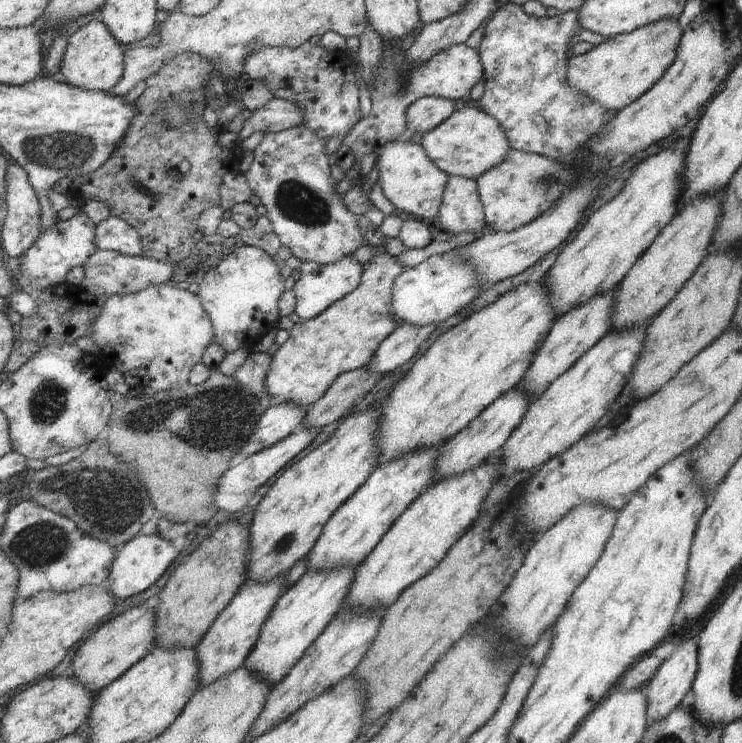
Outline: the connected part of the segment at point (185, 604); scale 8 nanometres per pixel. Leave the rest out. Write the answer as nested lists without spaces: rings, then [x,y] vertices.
[[[225,520],[202,543],[202,546],[193,552],[185,563],[180,565],[169,576],[166,585],[159,594],[160,602],[157,607],[158,616],[156,619],[157,645],[165,647],[199,647],[208,631],[216,624],[220,615],[232,604],[238,593],[242,590],[248,580],[248,561],[252,554],[252,530],[251,523],[243,526],[241,522]]]

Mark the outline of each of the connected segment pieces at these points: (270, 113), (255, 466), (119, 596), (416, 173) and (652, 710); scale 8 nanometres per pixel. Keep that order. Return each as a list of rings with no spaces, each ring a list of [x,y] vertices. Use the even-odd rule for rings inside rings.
[[[274,98],[251,112],[247,125],[251,132],[257,134],[285,131],[304,124],[304,113],[287,100]]]
[[[302,426],[292,436],[275,444],[275,446],[268,447],[245,461],[234,463],[218,484],[218,494],[213,498],[215,509],[226,511],[230,514],[241,510],[247,501],[252,498],[259,486],[265,486],[273,476],[277,476],[285,466],[289,466],[291,460],[295,460],[313,442],[313,439],[312,429]]]
[[[157,532],[150,536],[139,535],[127,545],[116,550],[116,561],[102,586],[116,600],[124,600],[151,588],[165,575],[169,566],[177,561],[179,561],[179,552],[173,542],[164,540]]]
[[[416,139],[409,142],[390,141],[381,149],[376,164],[379,177],[377,182],[398,213],[426,221],[440,216],[440,207],[450,176],[427,157]]]
[[[697,637],[680,642],[679,647],[668,658],[662,660],[654,676],[649,680],[648,692],[643,692],[648,702],[647,720],[648,724],[657,723],[664,719],[669,712],[673,711],[679,704],[688,699],[691,688],[693,688],[694,677],[697,671]]]

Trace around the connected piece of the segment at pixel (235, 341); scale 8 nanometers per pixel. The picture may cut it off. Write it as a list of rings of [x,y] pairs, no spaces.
[[[252,245],[236,246],[199,284],[197,296],[212,321],[214,342],[227,354],[244,347],[250,349],[265,334],[278,329],[282,317],[280,299],[285,293],[285,282],[279,271],[275,258],[264,249]]]

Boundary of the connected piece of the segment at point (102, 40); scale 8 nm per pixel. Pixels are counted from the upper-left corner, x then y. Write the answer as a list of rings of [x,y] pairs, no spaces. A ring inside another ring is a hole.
[[[95,18],[68,38],[61,73],[68,84],[87,91],[107,93],[120,84],[124,76],[125,56],[124,45],[112,34],[107,25]]]

